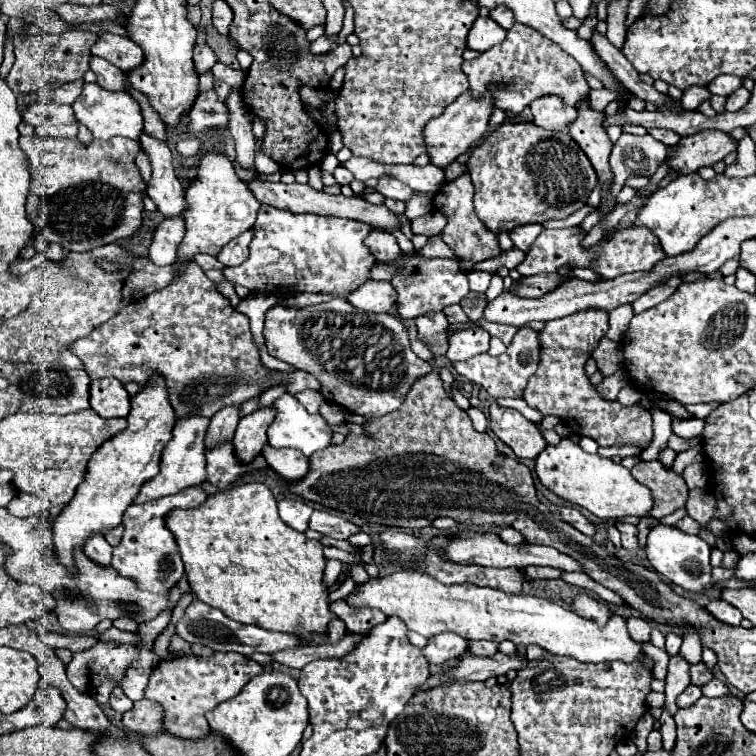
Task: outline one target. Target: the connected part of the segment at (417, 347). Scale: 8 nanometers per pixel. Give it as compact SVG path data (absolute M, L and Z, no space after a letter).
M415 326L408 328L408 335L410 338L410 345L413 352L422 360L429 361L434 358L434 355L427 346L418 340L418 332Z

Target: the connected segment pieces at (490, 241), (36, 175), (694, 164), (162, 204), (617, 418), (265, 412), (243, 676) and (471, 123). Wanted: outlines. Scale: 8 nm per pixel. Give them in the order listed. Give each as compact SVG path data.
M464 174L460 178L452 180L452 182L446 182L438 190L438 194L434 194L434 198L432 198L432 206L438 212L442 212L448 220L440 236L452 248L454 256L460 260L460 266L462 266L464 272L472 272L476 262L482 262L482 260L488 260L488 258L494 258L494 256L502 254L502 248L498 244L498 236L492 234L492 230L488 230L480 222L480 218L476 218L472 198L474 198L474 186L470 182L470 174Z
M36 134L22 136L20 148L30 160L30 194L28 194L28 220L34 224L34 234L46 234L50 242L60 244L66 252L88 252L96 246L112 244L120 238L132 236L142 222L142 192L144 180L134 164L140 146L128 138L94 140L90 146L82 146L78 140L50 138L42 140Z
M704 130L696 136L680 138L676 146L668 148L668 172L676 172L680 176L694 174L702 166L712 166L722 160L726 154L736 150L736 146L738 142L720 130Z
M142 134L140 146L148 152L152 164L152 180L148 186L148 196L164 218L184 218L186 196L180 180L176 178L172 166L172 152L166 142Z
M582 310L576 314L546 322L546 326L540 330L540 344L542 344L540 346L540 350L542 350L540 366L532 374L532 378L528 380L522 398L528 402L528 406L540 410L544 416L556 416L562 422L566 422L566 426L570 426L574 434L588 436L588 438L596 440L598 446L626 446L626 444L648 446L652 440L652 416L650 416L650 412L646 412L638 404L622 406L620 402L602 400L584 372L586 360L590 358L590 354L596 348L596 344L600 342L600 338L606 336L606 332L608 332L608 312L604 312L604 310Z
M262 408L262 410L256 410L250 416L244 416L240 420L240 424L234 432L232 446L234 446L236 458L242 464L248 464L258 454L262 454L262 448L268 444L266 430L272 422L272 416L274 416L272 408Z
M214 652L210 658L198 656L176 656L166 662L160 662L150 676L144 696L156 700L164 706L164 730L180 738L200 738L208 734L208 722L204 714L216 708L220 702L236 696L252 676L260 674L262 666L248 660L242 654Z
M470 92L462 94L458 100L454 100L442 114L440 118L434 118L424 126L424 142L428 146L428 156L430 164L438 168L446 168L450 162L454 162L460 154L464 154L470 146L482 140L482 136L488 130L488 120L492 114L492 102L490 96L486 94L484 98L476 100L472 98Z

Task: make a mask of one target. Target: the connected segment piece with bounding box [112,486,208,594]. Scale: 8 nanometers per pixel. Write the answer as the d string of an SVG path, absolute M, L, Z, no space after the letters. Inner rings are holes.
M188 486L186 490L174 496L164 496L146 504L132 504L122 518L125 529L120 546L114 548L114 556L112 556L114 570L126 578L132 578L132 582L140 584L142 590L148 590L152 594L166 594L172 586L176 586L176 582L184 574L184 564L180 558L178 544L166 526L166 514L176 508L188 510L202 506L206 498L208 492L202 486Z

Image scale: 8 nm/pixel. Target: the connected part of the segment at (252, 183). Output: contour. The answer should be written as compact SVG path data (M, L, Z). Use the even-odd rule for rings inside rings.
M258 178L248 180L246 186L248 186L248 190L252 190L252 194L254 194L254 198L258 198L258 202L274 206L274 208L280 208L280 210L288 210L288 212L294 212L294 214L312 212L312 214L322 214L322 216L352 218L352 220L360 220L360 222L372 224L376 228L400 228L400 222L398 222L396 214L390 212L384 204L374 206L374 204L364 202L358 196L352 196L352 198L348 198L344 194L332 196L332 194L326 194L326 192L316 192L310 184L298 184L298 182L284 184L284 182L270 182L270 180L258 180Z

